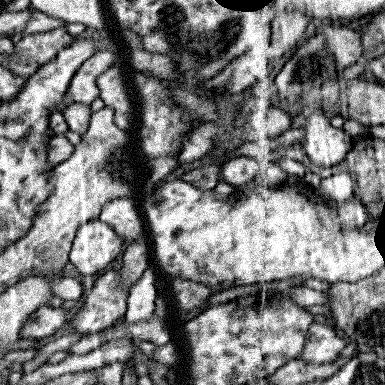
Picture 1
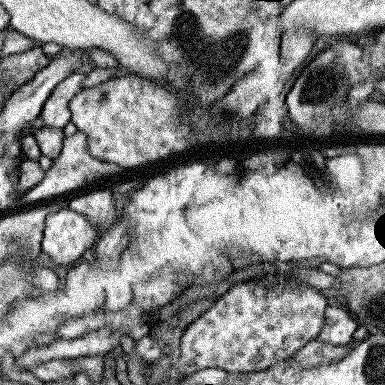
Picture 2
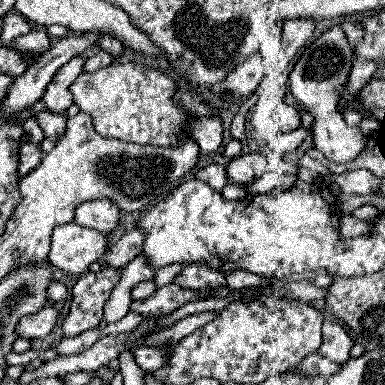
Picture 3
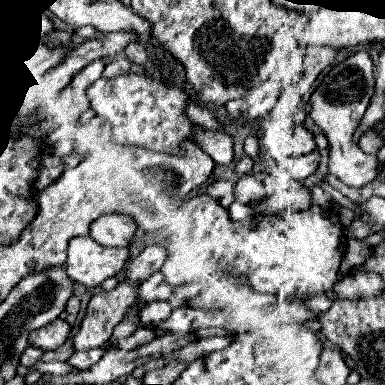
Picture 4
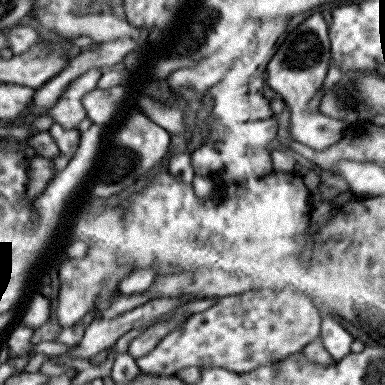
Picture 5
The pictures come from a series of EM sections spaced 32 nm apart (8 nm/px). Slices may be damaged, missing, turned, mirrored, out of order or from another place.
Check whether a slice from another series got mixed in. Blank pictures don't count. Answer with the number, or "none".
none

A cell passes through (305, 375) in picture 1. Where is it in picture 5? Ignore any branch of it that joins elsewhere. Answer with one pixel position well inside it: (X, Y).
(317, 351)

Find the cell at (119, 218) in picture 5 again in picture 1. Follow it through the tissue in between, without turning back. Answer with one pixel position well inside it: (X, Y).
(136, 260)

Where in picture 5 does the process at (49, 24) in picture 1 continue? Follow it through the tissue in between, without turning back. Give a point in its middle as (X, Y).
(19, 39)

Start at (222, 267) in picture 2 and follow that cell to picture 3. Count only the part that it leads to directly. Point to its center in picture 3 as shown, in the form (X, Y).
(199, 277)

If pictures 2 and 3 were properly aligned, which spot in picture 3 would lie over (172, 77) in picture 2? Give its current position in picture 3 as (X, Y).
(175, 61)

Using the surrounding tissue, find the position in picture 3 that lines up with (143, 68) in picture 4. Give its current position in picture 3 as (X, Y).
(121, 60)

